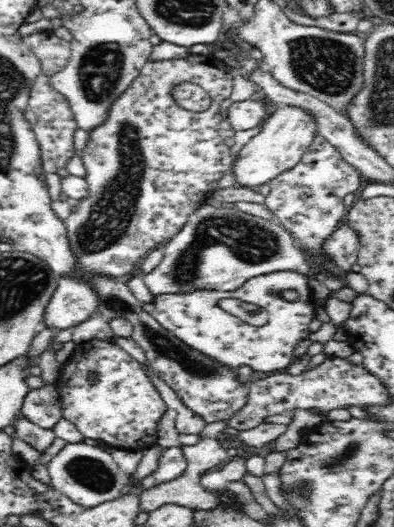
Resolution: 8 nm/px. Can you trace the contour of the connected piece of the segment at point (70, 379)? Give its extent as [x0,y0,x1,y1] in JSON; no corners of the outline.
[55,339,168,449]

